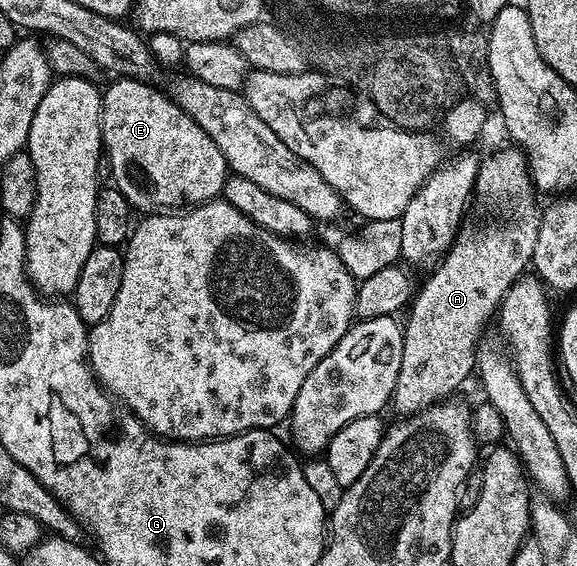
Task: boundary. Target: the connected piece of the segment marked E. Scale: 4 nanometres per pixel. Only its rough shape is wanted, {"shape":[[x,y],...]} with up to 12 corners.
{"shape":[[119,77],[99,128],[114,186],[163,209],[222,196],[229,168],[170,94]]}

